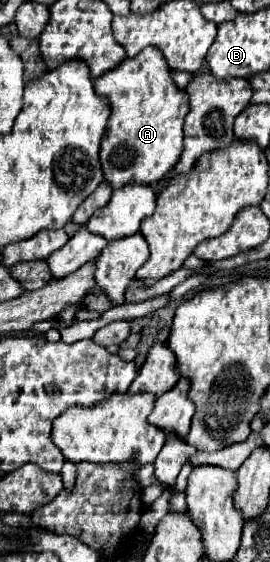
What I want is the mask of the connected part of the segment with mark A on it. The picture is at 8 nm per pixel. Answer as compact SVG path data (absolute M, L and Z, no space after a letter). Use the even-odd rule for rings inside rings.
M148 46L136 58L126 58L114 70L98 76L94 88L108 98L112 108L100 146L104 178L112 188L122 188L130 182L156 184L182 154L182 126L188 114L188 92L174 84L164 54Z

